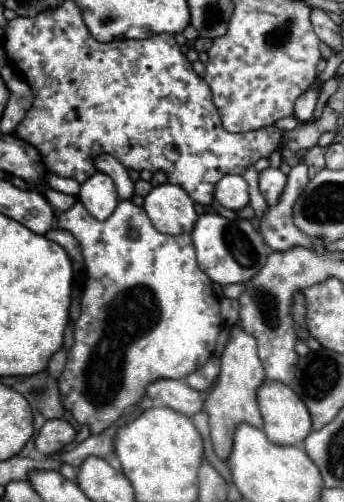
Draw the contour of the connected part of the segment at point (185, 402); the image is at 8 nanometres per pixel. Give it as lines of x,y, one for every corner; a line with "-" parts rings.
156,380
148,386
148,396
184,416
194,416
204,408
200,392
190,388
184,380

